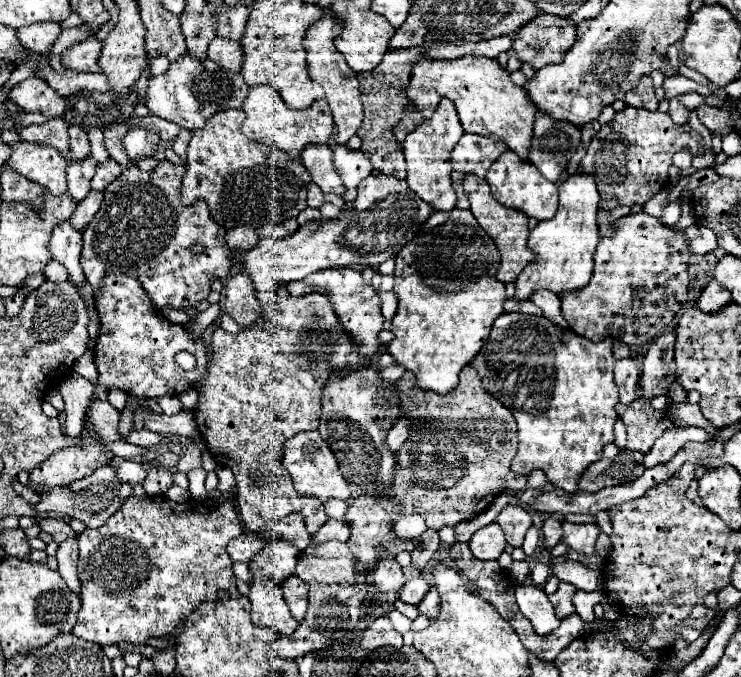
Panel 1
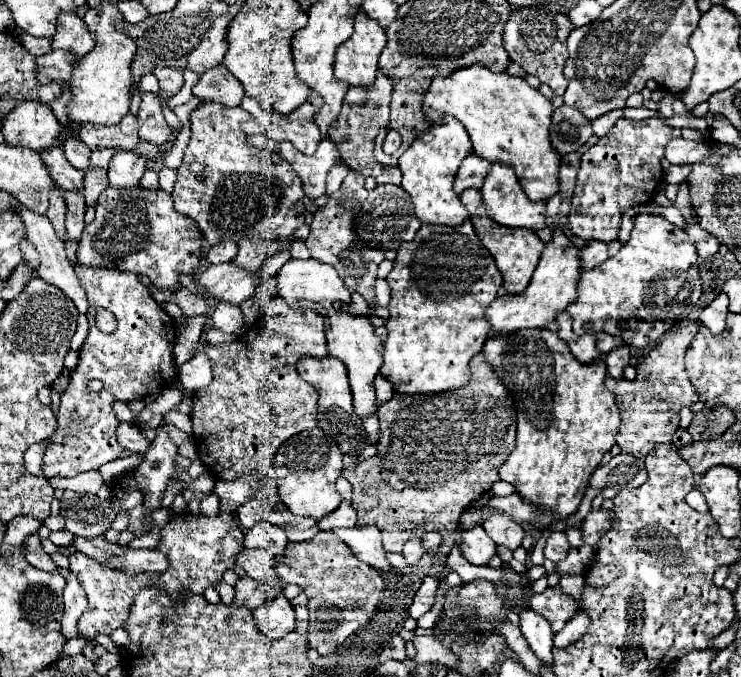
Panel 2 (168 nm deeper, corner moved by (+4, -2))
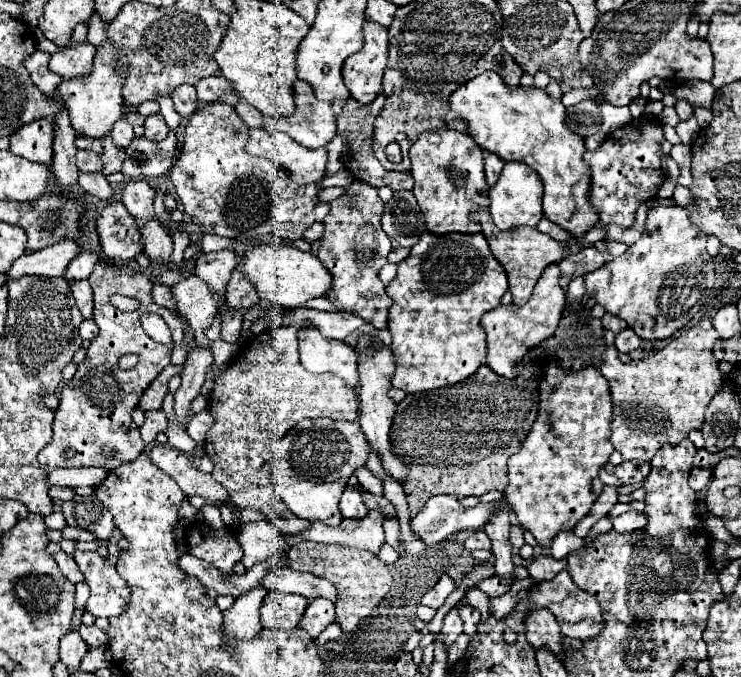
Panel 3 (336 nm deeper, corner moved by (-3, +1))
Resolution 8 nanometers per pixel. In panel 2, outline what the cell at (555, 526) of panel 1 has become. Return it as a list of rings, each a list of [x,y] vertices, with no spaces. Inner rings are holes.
[[[552,532],[546,540],[546,546],[544,546],[544,556],[552,562],[560,562],[566,558],[570,550],[570,544],[566,540],[566,534],[564,532]]]

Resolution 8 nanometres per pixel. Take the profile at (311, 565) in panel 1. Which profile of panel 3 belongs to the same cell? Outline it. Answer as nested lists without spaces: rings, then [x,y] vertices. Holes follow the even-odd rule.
[[[301,541],[297,543],[297,547],[293,545],[289,549],[287,565],[295,571],[309,571],[315,577],[323,577],[335,583],[339,593],[335,623],[339,623],[345,633],[357,631],[359,623],[373,613],[373,609],[381,603],[381,599],[385,599],[385,595],[393,585],[391,571],[387,569],[385,563],[381,563],[369,551],[359,551],[355,547],[345,547],[345,545],[323,545],[313,541]]]

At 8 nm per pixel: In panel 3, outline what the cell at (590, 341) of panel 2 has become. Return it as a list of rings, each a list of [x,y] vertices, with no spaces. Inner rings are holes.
[[[703,319],[699,325],[681,331],[665,349],[655,351],[655,355],[649,355],[647,359],[631,361],[629,365],[619,359],[617,349],[605,349],[599,371],[609,381],[613,401],[611,443],[625,461],[651,461],[659,447],[679,443],[681,439],[687,439],[689,431],[699,431],[703,427],[709,401],[725,387],[725,379],[719,373],[719,361],[711,357],[717,339],[719,335],[711,321]]]

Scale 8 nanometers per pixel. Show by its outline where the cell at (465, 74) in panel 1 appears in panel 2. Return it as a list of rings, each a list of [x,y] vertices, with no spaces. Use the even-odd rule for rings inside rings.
[[[472,64],[468,68],[454,70],[448,76],[436,76],[430,82],[430,88],[424,92],[422,98],[422,110],[428,120],[434,124],[442,120],[442,116],[450,114],[462,122],[466,132],[470,134],[474,152],[490,162],[508,162],[514,166],[518,180],[522,182],[524,192],[530,200],[548,200],[554,192],[558,192],[558,166],[560,166],[560,154],[550,146],[550,118],[552,118],[552,104],[548,98],[544,98],[538,90],[530,88],[524,78],[510,76],[506,72],[492,72],[486,70],[486,66]]]

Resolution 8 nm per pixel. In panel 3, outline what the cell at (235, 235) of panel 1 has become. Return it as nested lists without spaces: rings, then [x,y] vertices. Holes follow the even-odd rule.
[[[233,251],[201,253],[197,259],[195,275],[203,279],[211,287],[211,291],[219,291],[219,295],[225,297],[225,289],[235,265],[237,265],[237,255]]]

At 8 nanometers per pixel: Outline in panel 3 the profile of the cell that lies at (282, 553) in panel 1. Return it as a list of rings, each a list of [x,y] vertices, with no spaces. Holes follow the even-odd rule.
[[[257,587],[241,597],[237,597],[235,605],[227,611],[225,623],[223,623],[223,635],[229,641],[249,641],[255,635],[261,633],[261,623],[259,623],[259,607],[263,597],[267,595],[265,587]]]

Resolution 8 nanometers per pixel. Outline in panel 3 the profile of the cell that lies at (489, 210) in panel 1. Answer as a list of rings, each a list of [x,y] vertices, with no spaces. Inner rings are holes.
[[[487,209],[473,211],[471,217],[477,223],[481,223],[481,233],[485,235],[485,239],[491,247],[491,253],[503,265],[503,269],[509,277],[509,291],[513,295],[513,303],[525,305],[527,299],[531,297],[531,291],[533,291],[537,279],[545,271],[545,267],[549,267],[551,263],[559,263],[563,259],[563,245],[559,241],[551,239],[549,235],[533,229],[533,227],[517,227],[511,231],[499,231],[495,227],[495,223],[491,223],[491,215]]]

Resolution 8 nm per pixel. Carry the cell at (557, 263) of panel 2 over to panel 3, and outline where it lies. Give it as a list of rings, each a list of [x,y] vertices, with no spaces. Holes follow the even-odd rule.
[[[553,263],[549,265],[543,275],[539,277],[529,301],[523,307],[517,305],[499,305],[493,311],[485,313],[481,319],[481,327],[487,335],[487,361],[485,365],[491,367],[497,375],[513,379],[517,375],[515,365],[531,351],[535,345],[545,341],[557,329],[561,311],[565,305],[563,289],[559,287],[559,267]]]

